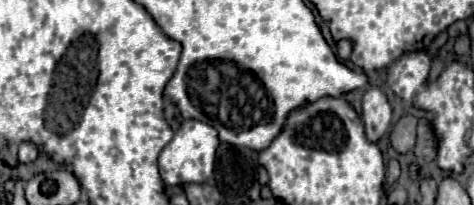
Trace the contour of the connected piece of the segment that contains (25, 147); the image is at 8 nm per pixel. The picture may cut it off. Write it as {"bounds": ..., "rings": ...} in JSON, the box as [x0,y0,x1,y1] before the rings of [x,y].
{"bounds":[18,142,38,162],"rings":[[[22,142],[20,146],[18,146],[18,160],[20,162],[34,162],[36,158],[38,158],[38,148],[32,144],[32,142]]]}

